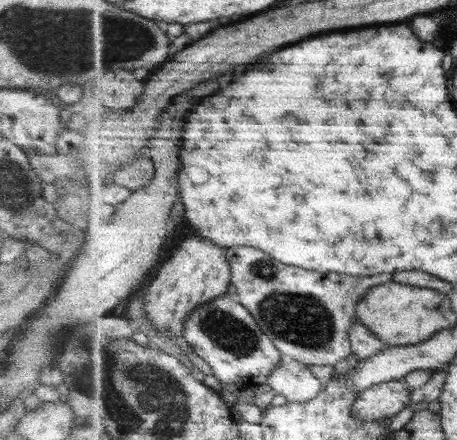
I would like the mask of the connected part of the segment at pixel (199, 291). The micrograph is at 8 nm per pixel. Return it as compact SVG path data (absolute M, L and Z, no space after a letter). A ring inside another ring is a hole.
M201 234L186 235L181 243L176 247L172 256L159 265L158 269L151 277L148 284L143 290L145 293L145 309L148 313L150 323L158 331L168 337L184 337L184 326L186 319L190 317L190 313L196 310L201 304L210 302L215 298L227 294L231 288L232 266L228 259L229 248L225 246L218 246L216 242L212 242L209 238Z

